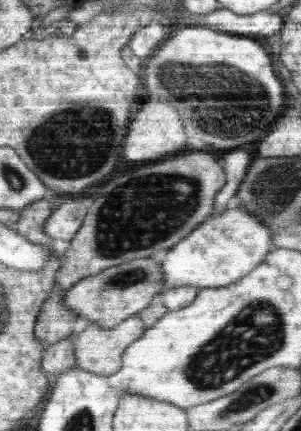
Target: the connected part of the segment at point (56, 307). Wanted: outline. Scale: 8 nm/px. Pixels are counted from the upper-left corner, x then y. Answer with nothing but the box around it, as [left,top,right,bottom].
[36,151,228,347]

